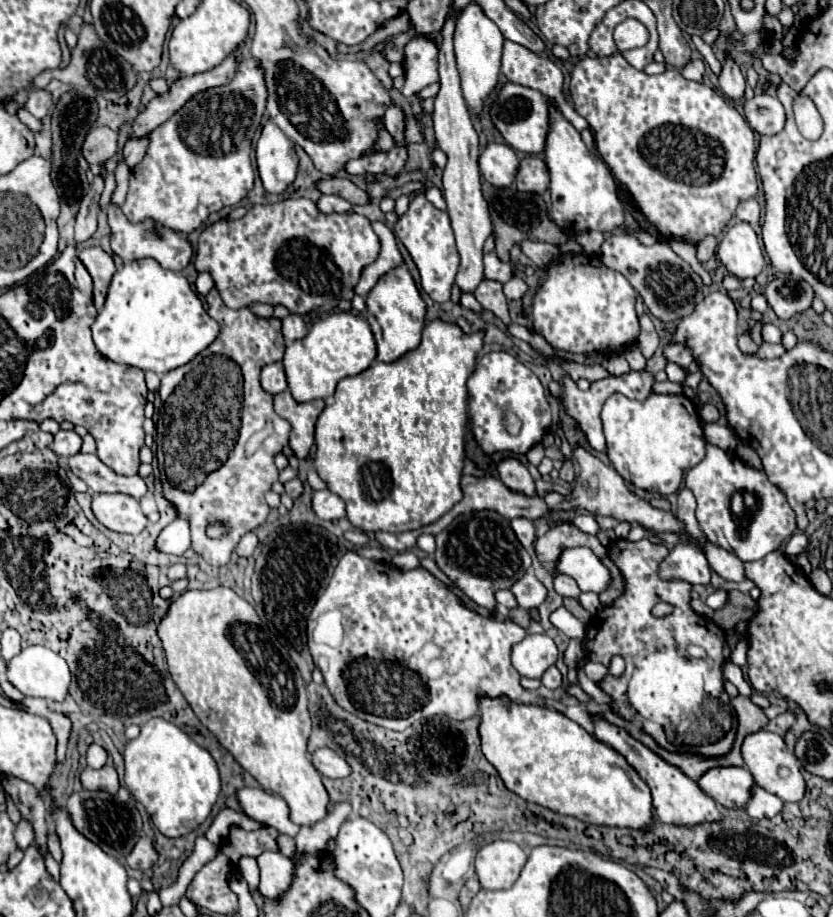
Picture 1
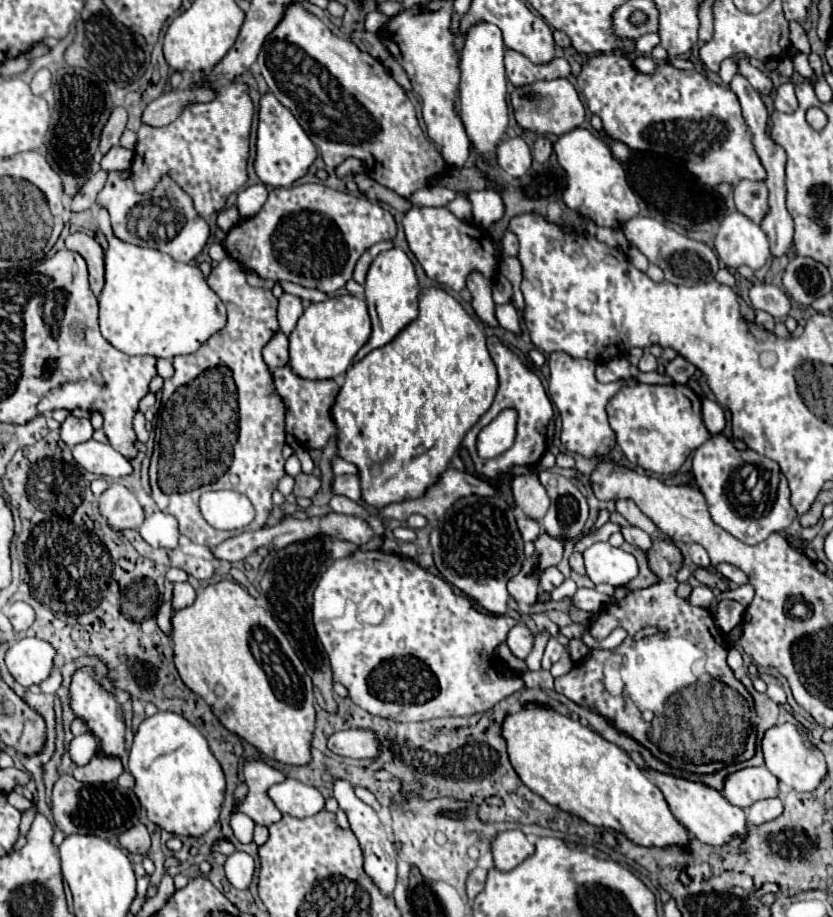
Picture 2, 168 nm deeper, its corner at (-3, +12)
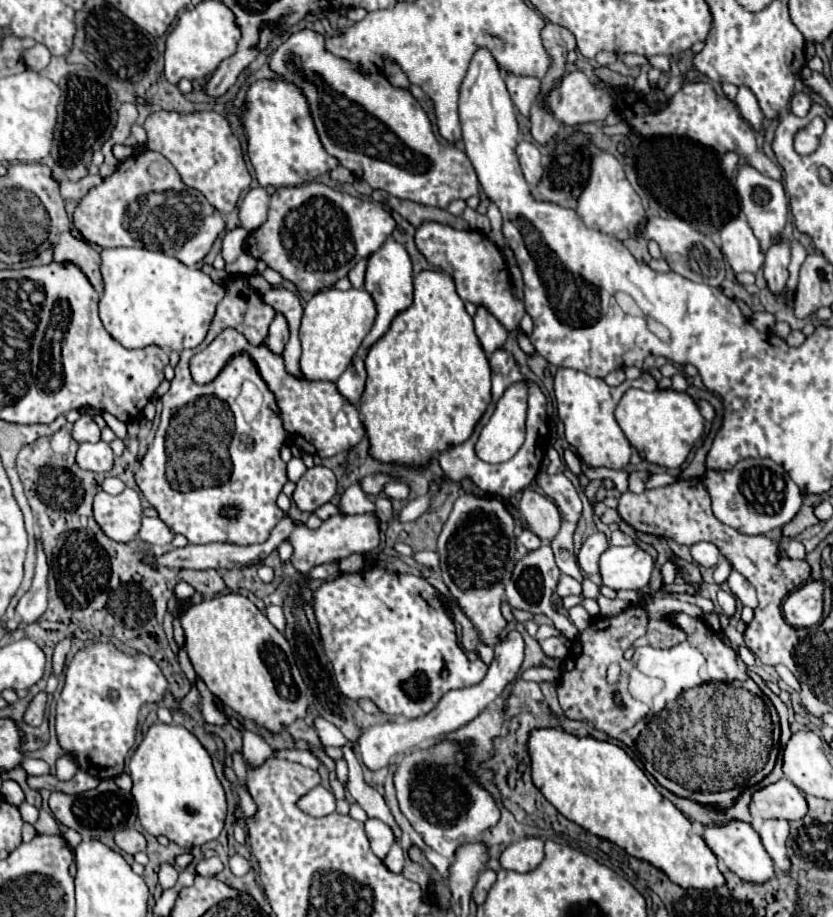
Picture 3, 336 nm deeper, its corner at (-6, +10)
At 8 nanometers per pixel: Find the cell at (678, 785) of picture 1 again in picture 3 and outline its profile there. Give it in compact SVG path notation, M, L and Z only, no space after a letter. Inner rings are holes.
M731 820L727 826L703 826L703 840L711 848L711 852L741 880L747 882L767 882L773 876L773 860L767 856L759 834L753 830L751 824L741 820Z

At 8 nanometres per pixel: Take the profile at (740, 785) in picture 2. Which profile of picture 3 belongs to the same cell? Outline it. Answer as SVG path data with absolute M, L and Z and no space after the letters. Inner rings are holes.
M781 778L775 784L759 788L751 794L749 812L757 818L799 820L807 812L807 802L795 784Z

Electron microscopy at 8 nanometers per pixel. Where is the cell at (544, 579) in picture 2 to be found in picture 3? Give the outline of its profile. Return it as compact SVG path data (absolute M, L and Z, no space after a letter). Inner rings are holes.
M561 574L555 592L557 592L561 598L565 598L565 596L569 596L569 594L581 594L581 584L579 584L577 580L573 580L571 576Z

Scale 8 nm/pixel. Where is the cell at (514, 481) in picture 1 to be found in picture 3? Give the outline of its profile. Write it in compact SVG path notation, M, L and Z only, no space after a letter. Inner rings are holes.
M525 488L519 498L519 512L525 516L529 528L545 542L559 532L559 510L555 502L533 488Z

